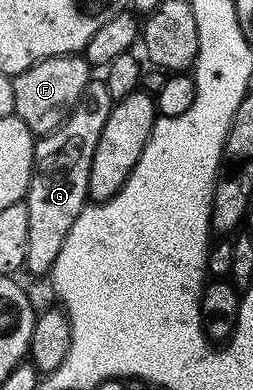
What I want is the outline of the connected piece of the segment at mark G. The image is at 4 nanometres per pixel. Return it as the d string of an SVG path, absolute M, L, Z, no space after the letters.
M90 79L87 87L83 87L83 95L79 95L79 103L70 117L55 132L34 144L33 174L24 199L29 216L26 270L45 274L52 270L59 247L63 247L63 239L67 239L67 231L71 231L71 223L75 223L75 219L79 219L79 211L85 209L89 201L91 155L95 155L95 143L99 143L99 135L114 104L104 80Z

